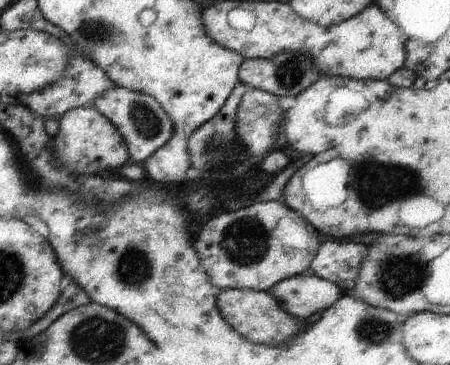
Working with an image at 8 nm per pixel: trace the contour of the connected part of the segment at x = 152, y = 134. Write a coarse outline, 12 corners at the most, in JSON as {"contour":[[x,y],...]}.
{"contour":[[115,85],[90,106],[141,164],[174,136],[149,94]]}

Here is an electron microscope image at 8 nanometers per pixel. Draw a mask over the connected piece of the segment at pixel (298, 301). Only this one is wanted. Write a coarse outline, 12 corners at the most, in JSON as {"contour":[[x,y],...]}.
{"contour":[[308,272],[274,284],[279,308],[304,320],[344,292]]}

